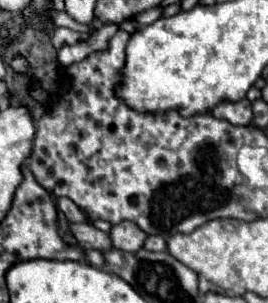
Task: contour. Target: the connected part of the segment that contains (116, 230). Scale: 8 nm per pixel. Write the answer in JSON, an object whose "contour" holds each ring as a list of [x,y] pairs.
{"contour":[[[123,220],[121,224],[113,226],[111,240],[113,246],[123,252],[137,252],[139,248],[143,248],[147,236],[145,232],[141,232],[141,228],[137,228],[137,224],[133,224],[131,220]]]}

